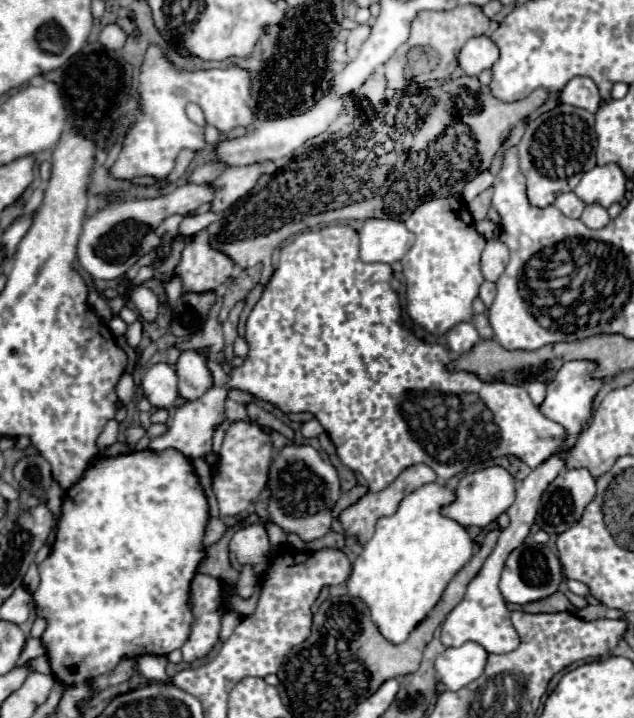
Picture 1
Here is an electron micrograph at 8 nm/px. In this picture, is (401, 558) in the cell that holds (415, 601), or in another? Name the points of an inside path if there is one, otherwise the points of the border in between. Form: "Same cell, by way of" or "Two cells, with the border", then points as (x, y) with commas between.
Same cell, by way of (408, 580)

